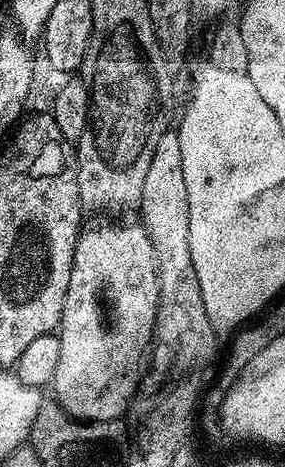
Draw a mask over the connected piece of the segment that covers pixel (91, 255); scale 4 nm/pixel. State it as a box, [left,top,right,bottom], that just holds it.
[50,219,158,423]

